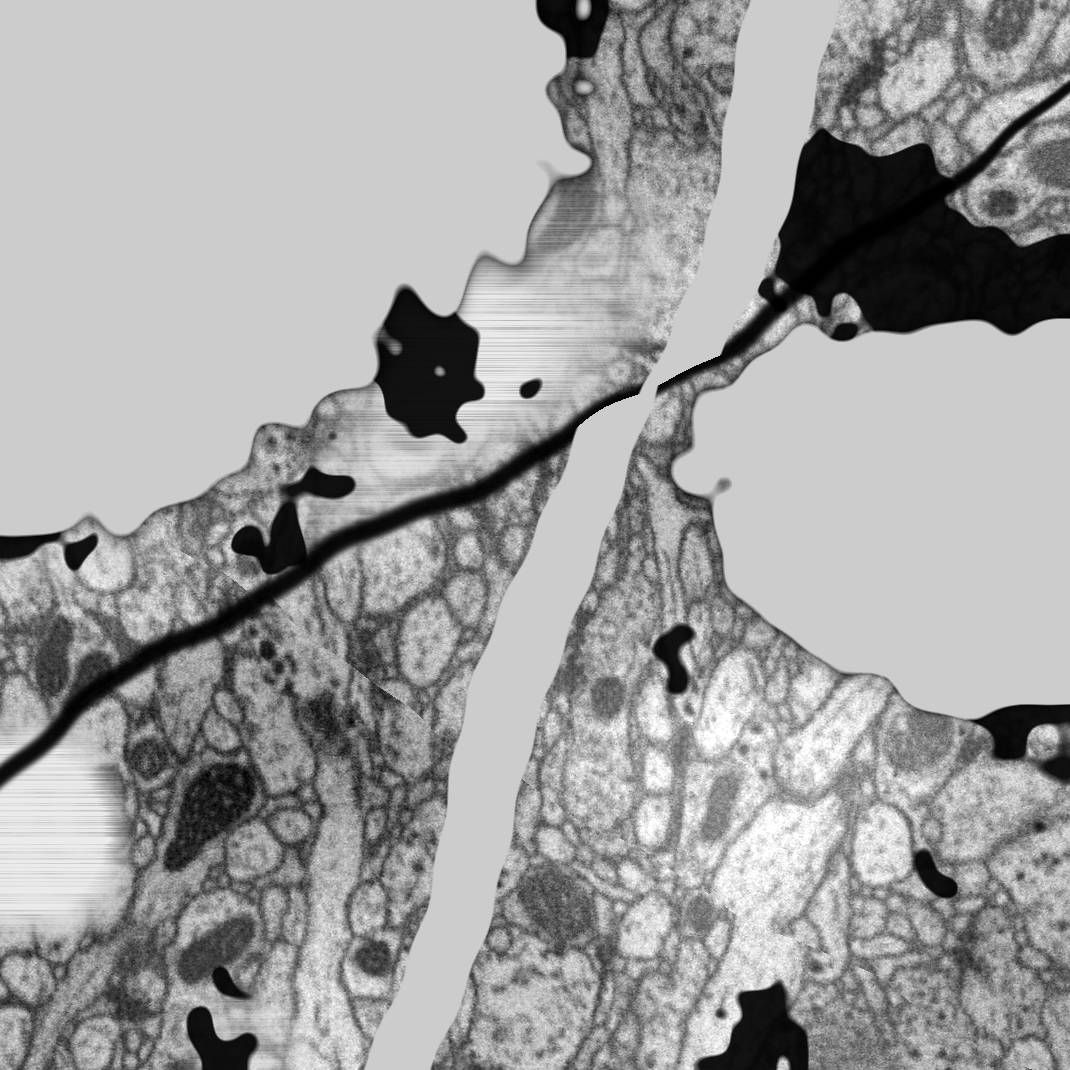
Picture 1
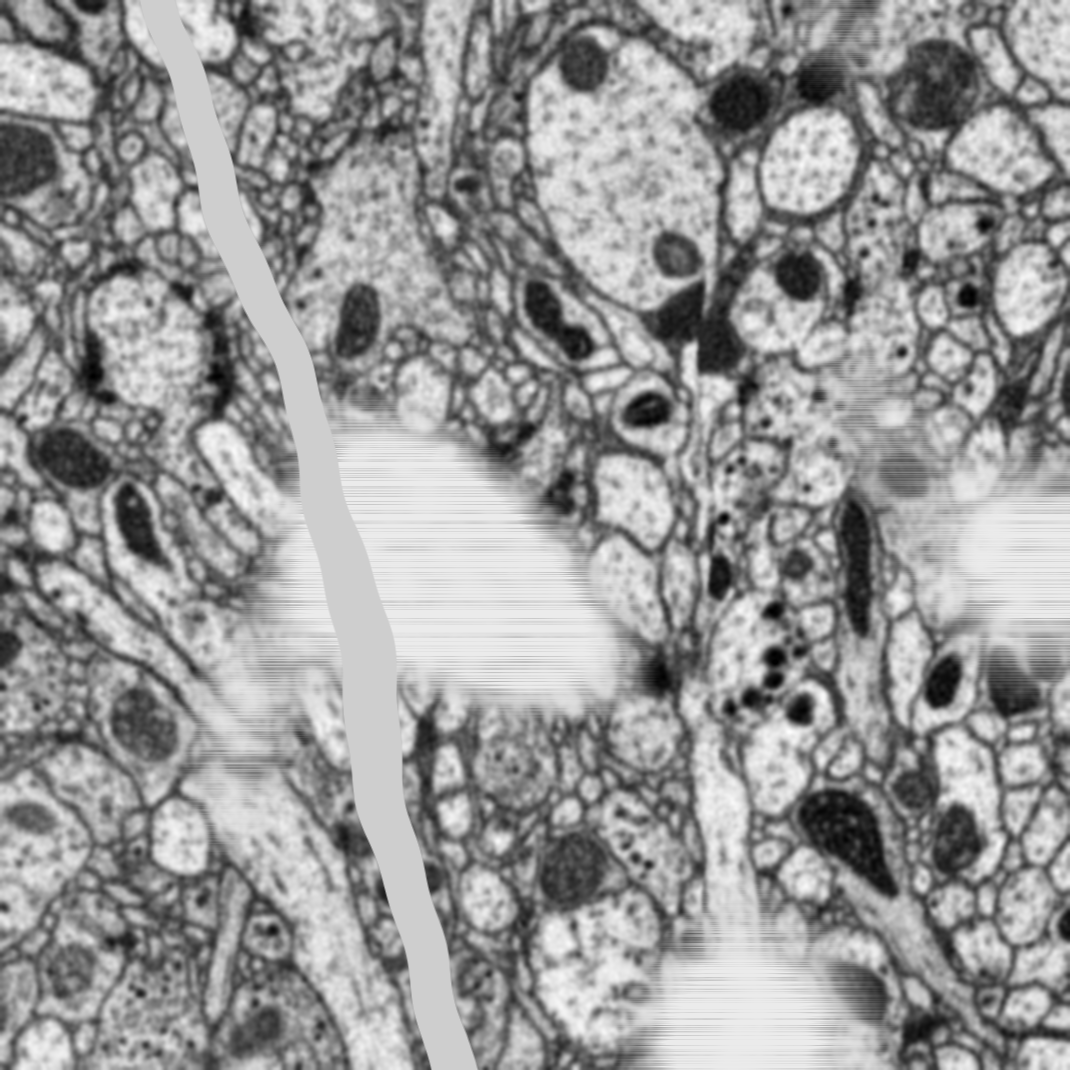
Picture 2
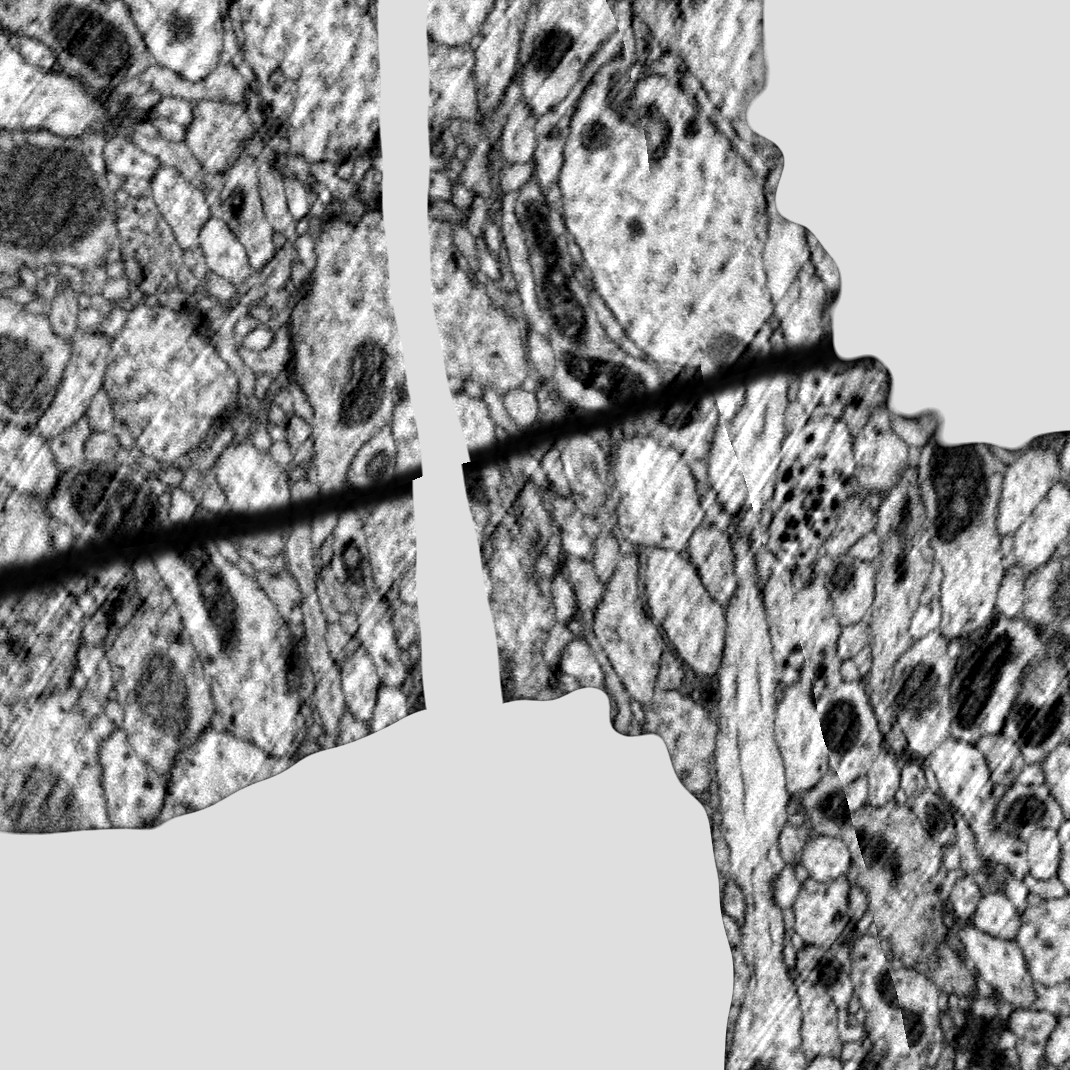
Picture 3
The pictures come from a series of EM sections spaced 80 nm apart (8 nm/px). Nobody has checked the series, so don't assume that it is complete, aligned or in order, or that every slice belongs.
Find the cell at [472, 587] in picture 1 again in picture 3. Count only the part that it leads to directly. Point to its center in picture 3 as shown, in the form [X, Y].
[582, 576]

